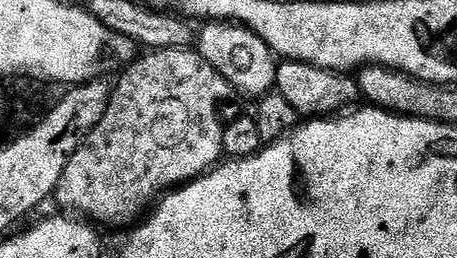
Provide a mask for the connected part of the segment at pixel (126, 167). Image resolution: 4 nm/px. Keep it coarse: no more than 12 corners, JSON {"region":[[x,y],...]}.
{"region":[[197,50],[117,77],[56,201],[106,230],[224,160],[229,82]]}

